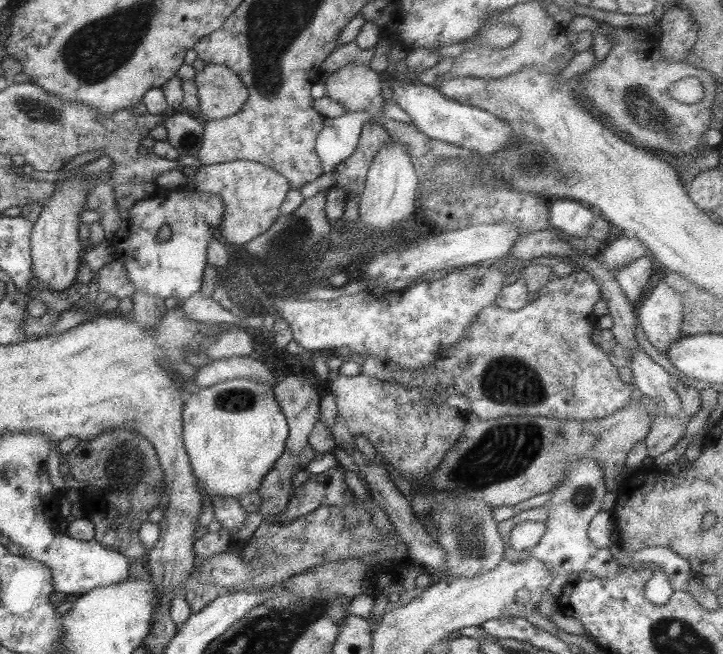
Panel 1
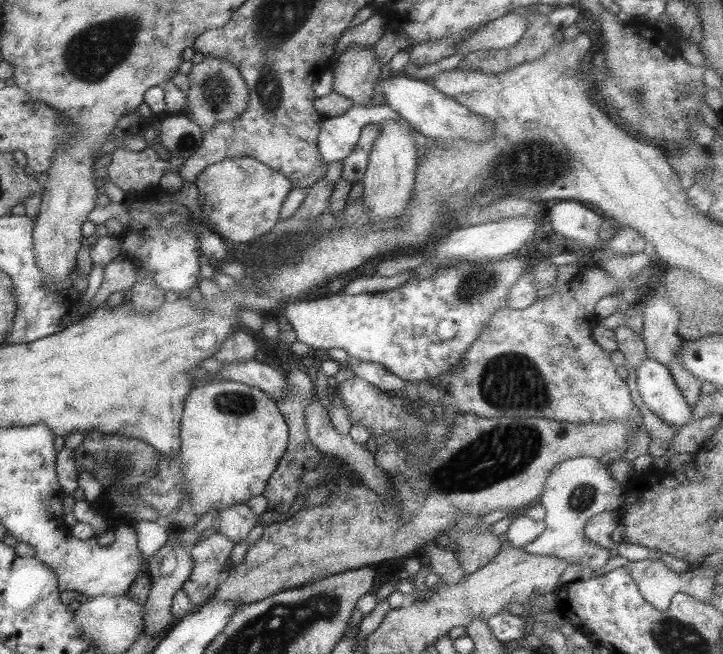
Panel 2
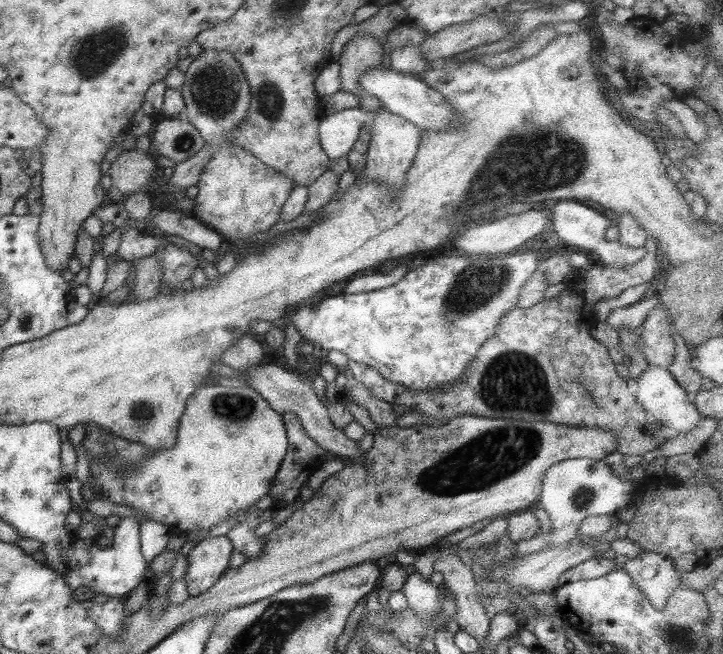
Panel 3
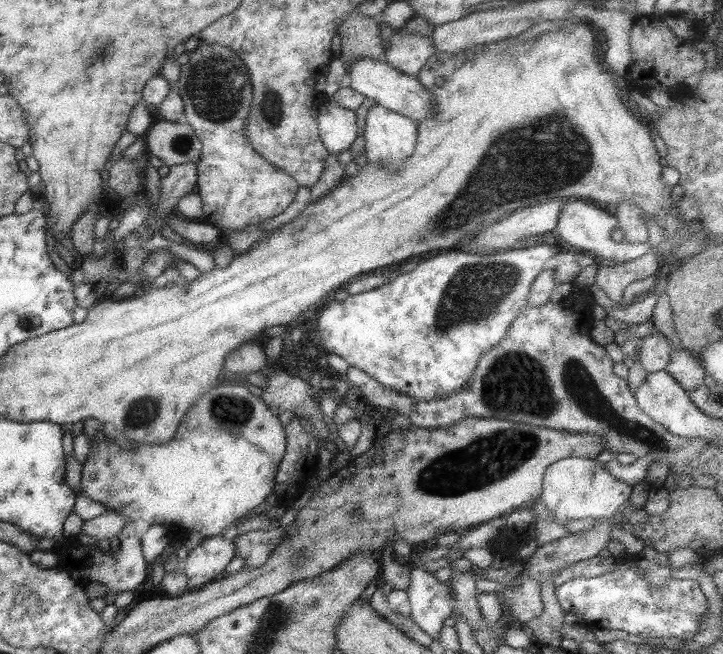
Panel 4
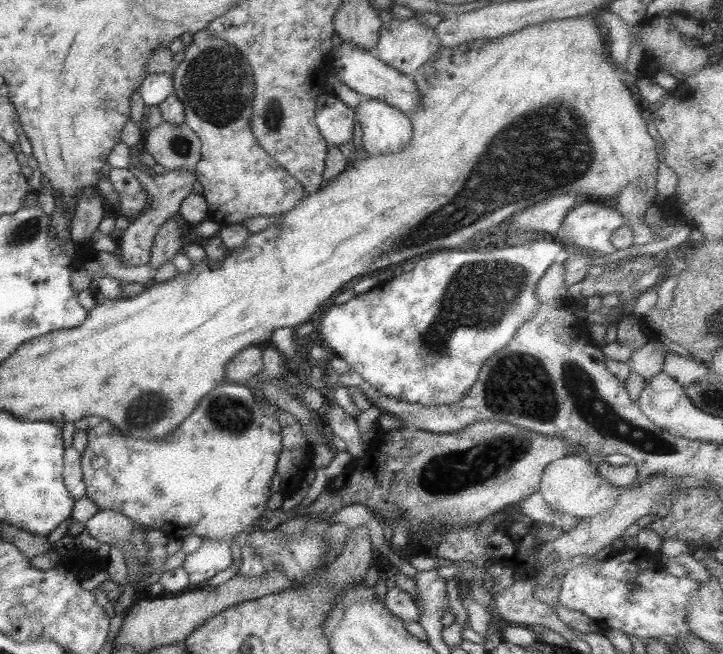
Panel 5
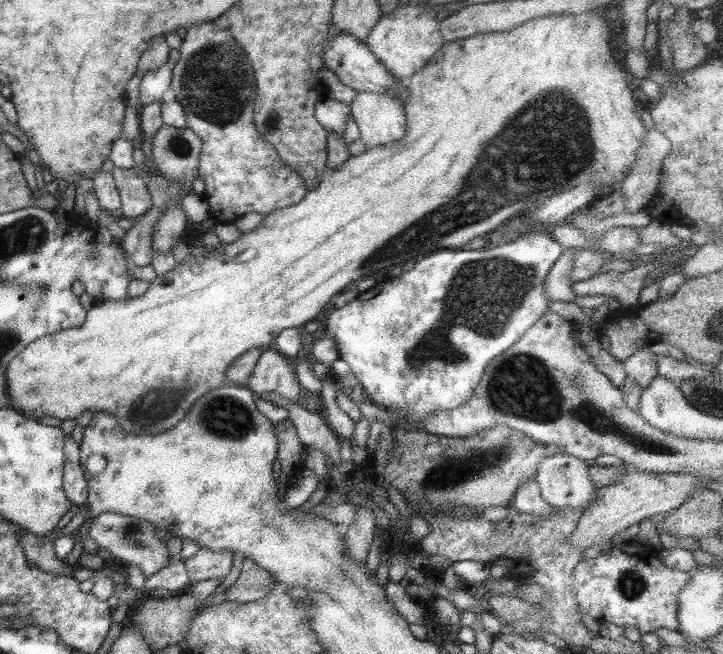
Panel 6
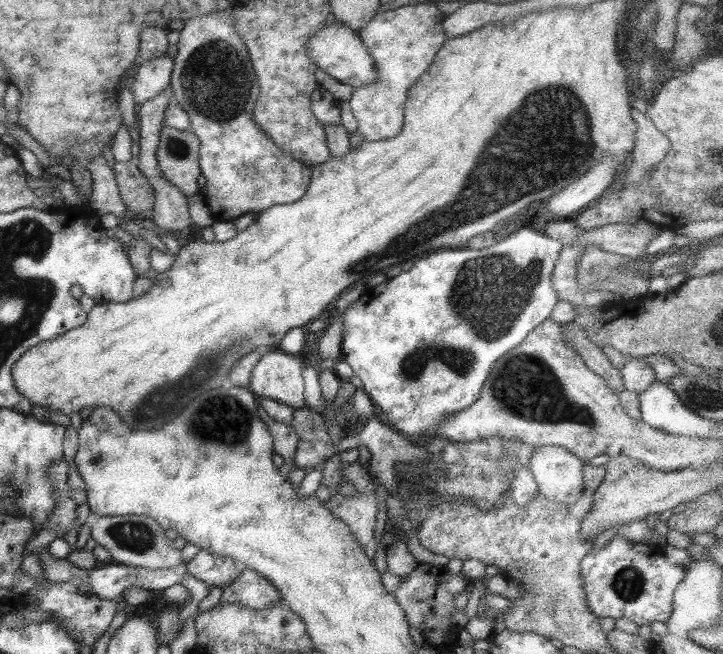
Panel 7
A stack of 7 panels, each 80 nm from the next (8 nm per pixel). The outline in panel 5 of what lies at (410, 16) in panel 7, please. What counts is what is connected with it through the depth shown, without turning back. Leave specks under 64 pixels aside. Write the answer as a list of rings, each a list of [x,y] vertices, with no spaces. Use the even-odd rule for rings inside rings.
[[[414,13],[414,16],[408,18],[407,20],[392,20],[385,27],[380,27],[380,33],[375,43],[375,52],[374,57],[378,58],[381,62],[387,63],[387,66],[391,66],[392,69],[395,69],[397,72],[404,74],[405,76],[410,77],[415,70],[417,70],[429,57],[436,53],[440,48],[440,44],[434,29],[431,27],[425,27],[424,24],[421,25],[415,17],[417,13]],[[363,96],[353,110],[353,118],[360,124],[364,156],[399,153],[411,141],[409,118],[395,107]]]

